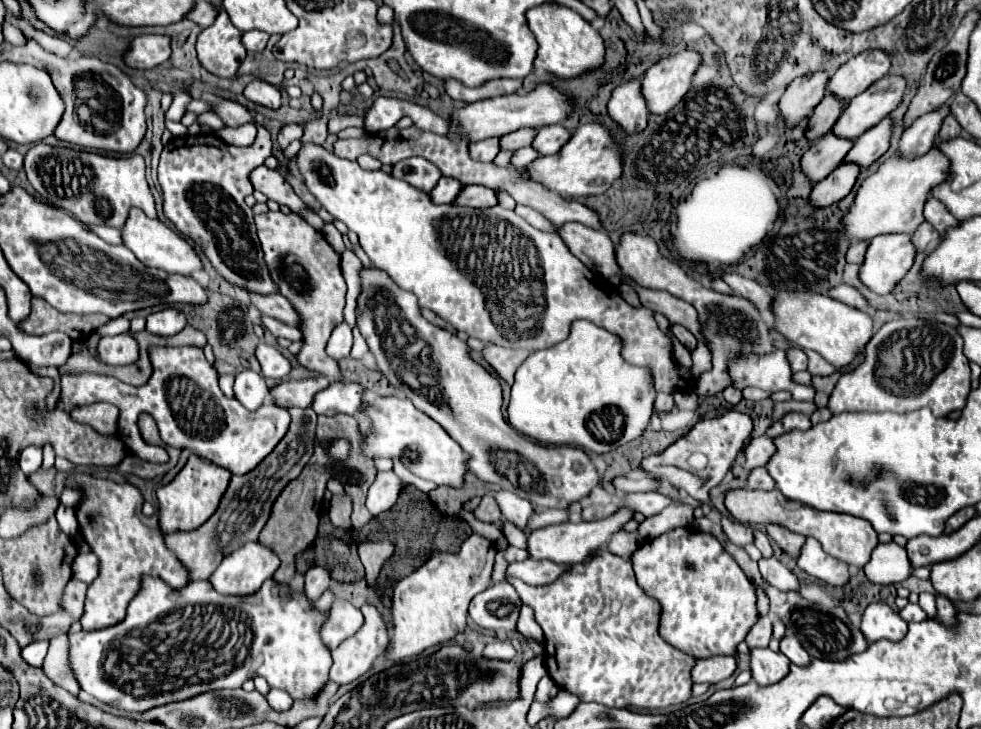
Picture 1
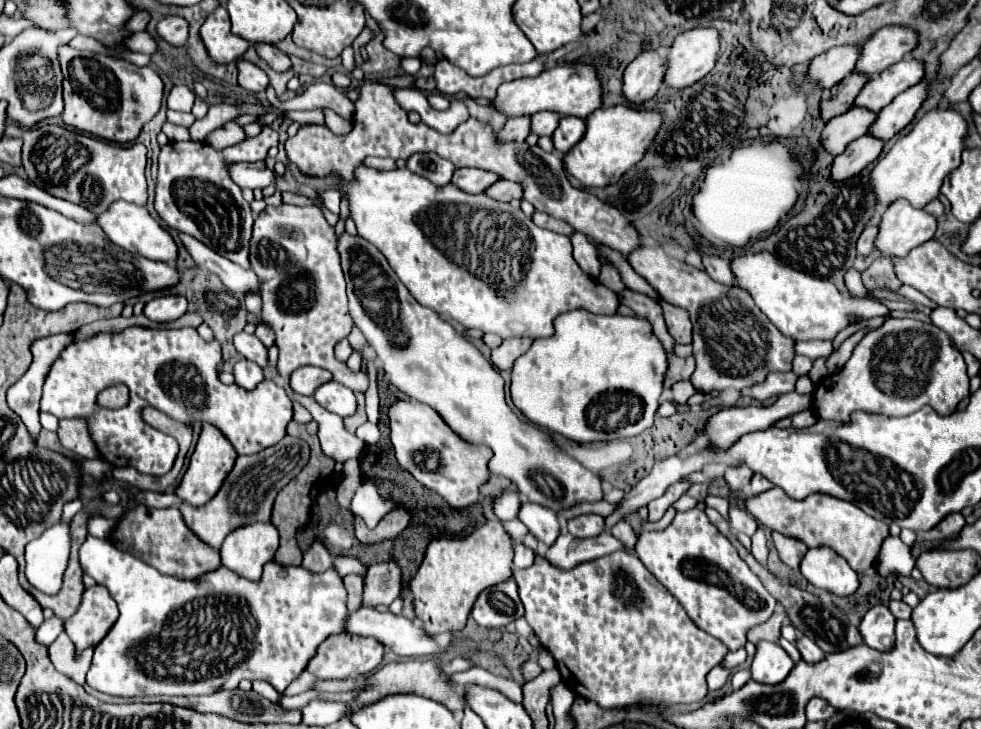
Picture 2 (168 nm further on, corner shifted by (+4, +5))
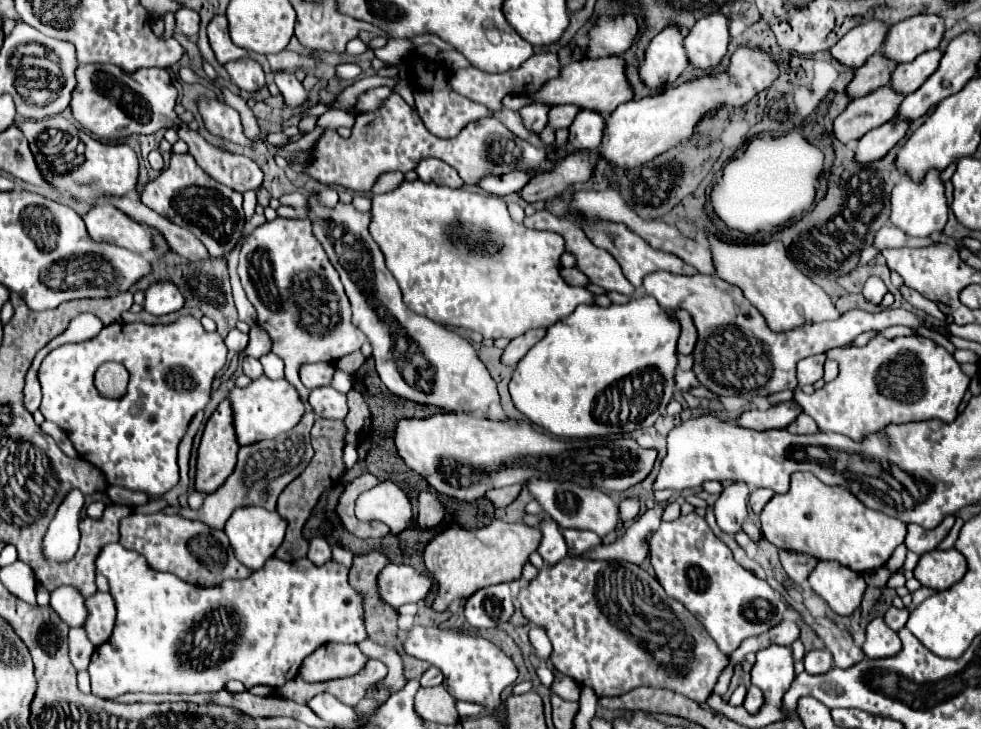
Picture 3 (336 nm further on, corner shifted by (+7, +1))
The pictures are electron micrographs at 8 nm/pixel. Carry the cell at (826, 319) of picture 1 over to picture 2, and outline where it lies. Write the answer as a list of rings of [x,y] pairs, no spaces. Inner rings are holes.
[[[769,251],[735,257],[731,269],[741,289],[751,293],[755,305],[767,315],[767,319],[783,335],[793,337],[797,341],[833,339],[841,329],[847,327],[849,315],[889,315],[889,309],[885,305],[871,299],[855,299],[849,295],[841,295],[833,283],[811,277],[809,273],[797,273],[795,269],[781,265],[781,261],[777,261],[777,257],[773,257]]]

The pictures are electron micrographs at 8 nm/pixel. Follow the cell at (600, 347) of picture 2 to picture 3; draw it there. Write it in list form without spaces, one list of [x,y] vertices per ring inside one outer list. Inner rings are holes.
[[[640,297],[640,299],[630,299],[626,305],[610,305],[610,307],[598,307],[598,305],[578,305],[574,309],[572,315],[568,315],[566,319],[554,323],[552,327],[548,327],[546,335],[542,341],[538,341],[518,363],[512,379],[510,379],[510,395],[512,401],[516,405],[516,409],[526,415],[534,425],[542,427],[546,433],[560,437],[560,439],[586,439],[586,437],[606,437],[606,435],[618,435],[618,433],[632,433],[636,429],[648,429],[656,423],[656,419],[664,413],[670,397],[672,397],[672,387],[674,387],[674,369],[678,365],[676,359],[676,341],[678,341],[680,329],[676,319],[670,317],[670,313],[666,313],[666,309],[662,309],[658,305],[658,301],[654,297]]]

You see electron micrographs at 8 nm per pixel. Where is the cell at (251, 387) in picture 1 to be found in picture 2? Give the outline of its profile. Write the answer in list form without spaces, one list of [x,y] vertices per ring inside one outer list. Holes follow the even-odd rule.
[[[239,359],[233,369],[235,383],[245,389],[255,389],[263,381],[263,369],[249,359]]]

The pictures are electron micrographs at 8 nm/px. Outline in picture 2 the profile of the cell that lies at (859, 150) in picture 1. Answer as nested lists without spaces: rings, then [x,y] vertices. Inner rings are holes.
[[[919,81],[917,85],[905,89],[885,109],[879,111],[879,117],[871,125],[869,133],[873,137],[889,141],[895,133],[899,133],[905,125],[909,125],[913,121],[917,109],[927,99],[927,91],[929,91],[929,83],[927,81]]]

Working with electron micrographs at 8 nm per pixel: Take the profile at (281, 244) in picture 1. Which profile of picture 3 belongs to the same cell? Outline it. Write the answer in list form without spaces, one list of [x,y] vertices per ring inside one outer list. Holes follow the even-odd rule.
[[[276,217],[274,221],[256,227],[242,243],[238,277],[250,303],[256,307],[258,325],[272,339],[272,353],[284,361],[284,379],[298,391],[306,409],[310,409],[310,391],[302,387],[298,369],[304,363],[338,361],[340,357],[358,351],[366,341],[366,335],[350,321],[352,313],[348,297],[326,251],[312,233],[312,221],[308,217]],[[314,275],[318,279],[318,291],[306,287]]]

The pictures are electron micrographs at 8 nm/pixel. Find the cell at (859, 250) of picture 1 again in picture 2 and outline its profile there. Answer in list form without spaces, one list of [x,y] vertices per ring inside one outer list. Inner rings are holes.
[[[867,227],[857,241],[857,253],[869,255],[875,249],[875,239],[877,239],[877,227]]]

